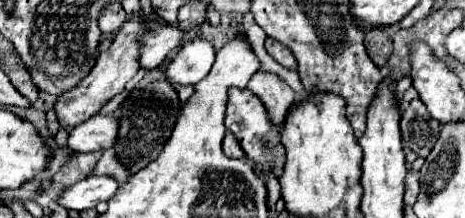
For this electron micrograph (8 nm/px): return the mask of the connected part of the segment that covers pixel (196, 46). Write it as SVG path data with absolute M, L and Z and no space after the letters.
M206 40L186 42L168 66L166 76L178 84L196 84L210 72L214 56L216 52L212 44Z

